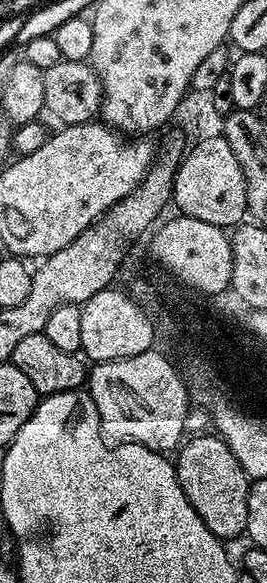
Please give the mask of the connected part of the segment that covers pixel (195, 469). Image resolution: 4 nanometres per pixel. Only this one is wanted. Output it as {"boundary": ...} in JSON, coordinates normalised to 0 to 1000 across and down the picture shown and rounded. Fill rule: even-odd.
{"boundary":[[[787,744],[745,746],[734,753],[704,751],[667,768],[670,787],[652,789],[655,810],[693,852],[708,852],[708,866],[738,873],[753,894],[783,901],[816,925],[861,928],[925,909],[925,854],[940,828],[910,810],[914,796],[873,784],[839,753],[820,751],[816,744]]]}

